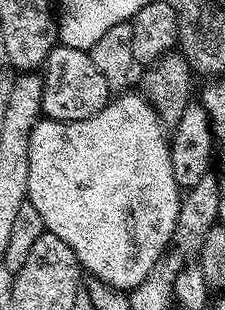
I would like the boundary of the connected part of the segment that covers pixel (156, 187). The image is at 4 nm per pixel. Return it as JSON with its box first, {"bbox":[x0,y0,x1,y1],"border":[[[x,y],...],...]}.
{"bbox":[27,93,183,293],"border":[[[121,93],[118,97],[110,98],[109,103],[103,109],[99,109],[99,113],[95,113],[91,117],[86,119],[80,119],[79,121],[59,121],[58,119],[47,119],[40,118],[33,127],[33,132],[29,138],[29,168],[27,169],[27,189],[29,190],[28,202],[31,204],[34,209],[38,210],[39,217],[43,217],[45,222],[46,231],[50,231],[55,237],[59,237],[59,241],[65,242],[67,245],[71,245],[71,249],[75,253],[77,260],[81,262],[82,268],[86,272],[90,271],[88,274],[94,279],[100,279],[102,283],[106,283],[109,287],[116,287],[118,291],[123,291],[129,293],[133,290],[134,287],[137,287],[149,273],[151,269],[154,268],[155,263],[159,261],[162,254],[165,250],[168,249],[169,242],[172,241],[174,235],[175,227],[177,225],[177,219],[179,217],[179,211],[181,207],[181,201],[183,198],[182,188],[179,187],[178,183],[175,181],[175,175],[171,166],[171,153],[169,152],[169,144],[171,142],[170,136],[167,134],[166,124],[162,123],[160,117],[157,116],[155,109],[150,105],[148,99],[140,93],[134,93],[134,95],[125,95],[129,93]]]}

